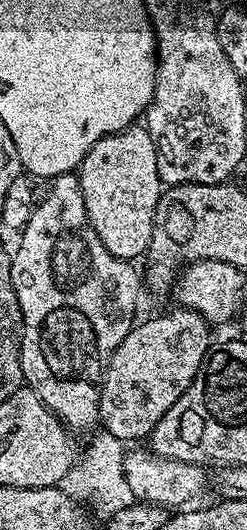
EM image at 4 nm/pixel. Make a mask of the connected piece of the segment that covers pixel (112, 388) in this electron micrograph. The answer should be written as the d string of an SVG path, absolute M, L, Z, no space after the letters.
M176 308L170 314L161 314L158 318L149 318L146 322L138 321L131 332L115 348L111 360L105 369L105 378L101 382L101 420L103 430L112 436L117 436L124 444L133 444L136 438L148 439L153 433L155 424L163 420L163 416L175 404L183 392L195 380L199 368L205 362L205 355L211 349L209 333L211 327L199 316L199 312L188 308Z

